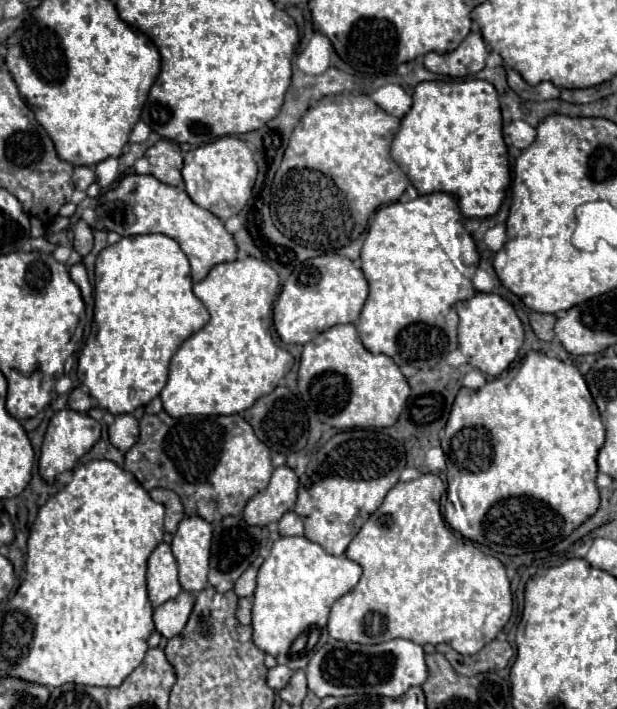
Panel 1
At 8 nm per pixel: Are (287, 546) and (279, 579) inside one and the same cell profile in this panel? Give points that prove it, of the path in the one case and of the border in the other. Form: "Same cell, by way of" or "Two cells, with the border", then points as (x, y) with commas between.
Same cell, by way of (291, 554), (281, 573)

